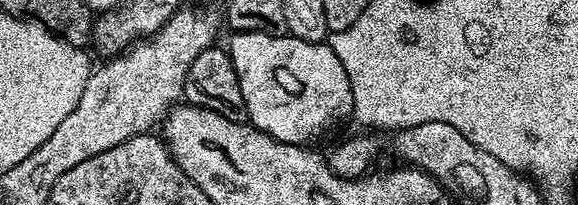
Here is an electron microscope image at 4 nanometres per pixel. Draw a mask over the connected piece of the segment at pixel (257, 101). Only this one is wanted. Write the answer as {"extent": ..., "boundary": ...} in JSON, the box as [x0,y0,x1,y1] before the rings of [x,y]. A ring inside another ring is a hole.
{"extent":[228,32,353,147],"boundary":[[[235,32],[233,36],[228,52],[232,67],[236,67],[236,79],[240,79],[246,116],[261,133],[280,143],[306,147],[353,114],[348,71],[328,43],[263,33]]]}

